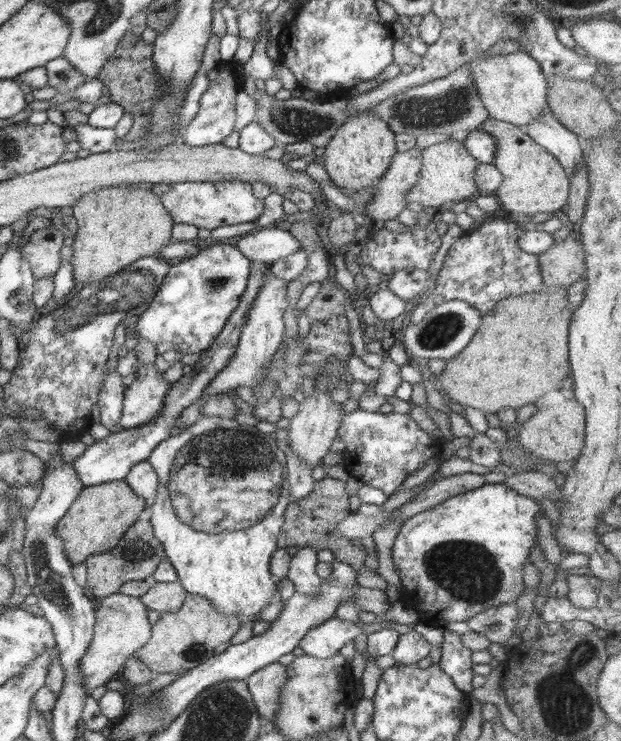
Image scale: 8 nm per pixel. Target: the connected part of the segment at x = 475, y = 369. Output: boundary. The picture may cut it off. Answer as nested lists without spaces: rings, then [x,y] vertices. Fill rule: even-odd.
[[[545,288],[539,292],[510,296],[495,304],[495,308],[483,315],[482,324],[466,345],[466,348],[447,360],[443,372],[438,376],[444,398],[448,396],[453,403],[466,408],[479,408],[488,416],[504,408],[534,404],[538,396],[558,390],[560,382],[571,374],[568,360],[568,326],[573,312],[568,310],[569,297],[566,288],[554,290]]]

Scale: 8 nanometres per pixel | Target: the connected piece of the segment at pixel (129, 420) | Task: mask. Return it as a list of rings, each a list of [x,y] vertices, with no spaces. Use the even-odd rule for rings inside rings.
[[[155,362],[141,363],[132,378],[134,381],[124,393],[123,411],[118,425],[114,425],[114,433],[148,424],[160,416],[164,398],[174,384],[164,379],[164,371],[160,372]]]

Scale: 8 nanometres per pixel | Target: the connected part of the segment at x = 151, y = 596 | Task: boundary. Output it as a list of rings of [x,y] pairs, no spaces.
[[[154,581],[146,593],[139,596],[139,599],[149,608],[160,614],[165,612],[178,612],[187,597],[186,590],[178,582]]]

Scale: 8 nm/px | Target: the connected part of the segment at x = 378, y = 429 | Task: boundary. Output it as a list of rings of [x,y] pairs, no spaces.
[[[358,409],[342,417],[338,438],[345,444],[344,468],[362,483],[391,496],[404,480],[422,468],[436,452],[436,437],[426,433],[409,413],[382,413]]]

